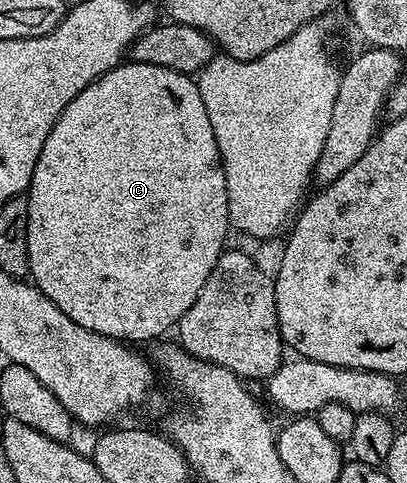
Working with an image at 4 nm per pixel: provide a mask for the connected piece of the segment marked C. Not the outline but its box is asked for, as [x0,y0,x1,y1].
[28,61,231,344]

